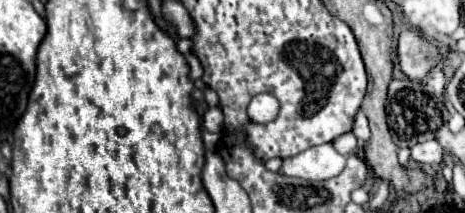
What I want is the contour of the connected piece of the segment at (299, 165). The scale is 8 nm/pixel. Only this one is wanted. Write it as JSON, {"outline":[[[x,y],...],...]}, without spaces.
{"outline":[[[331,143],[311,147],[295,157],[283,159],[283,173],[307,181],[323,181],[339,175],[345,167],[345,157]]]}

